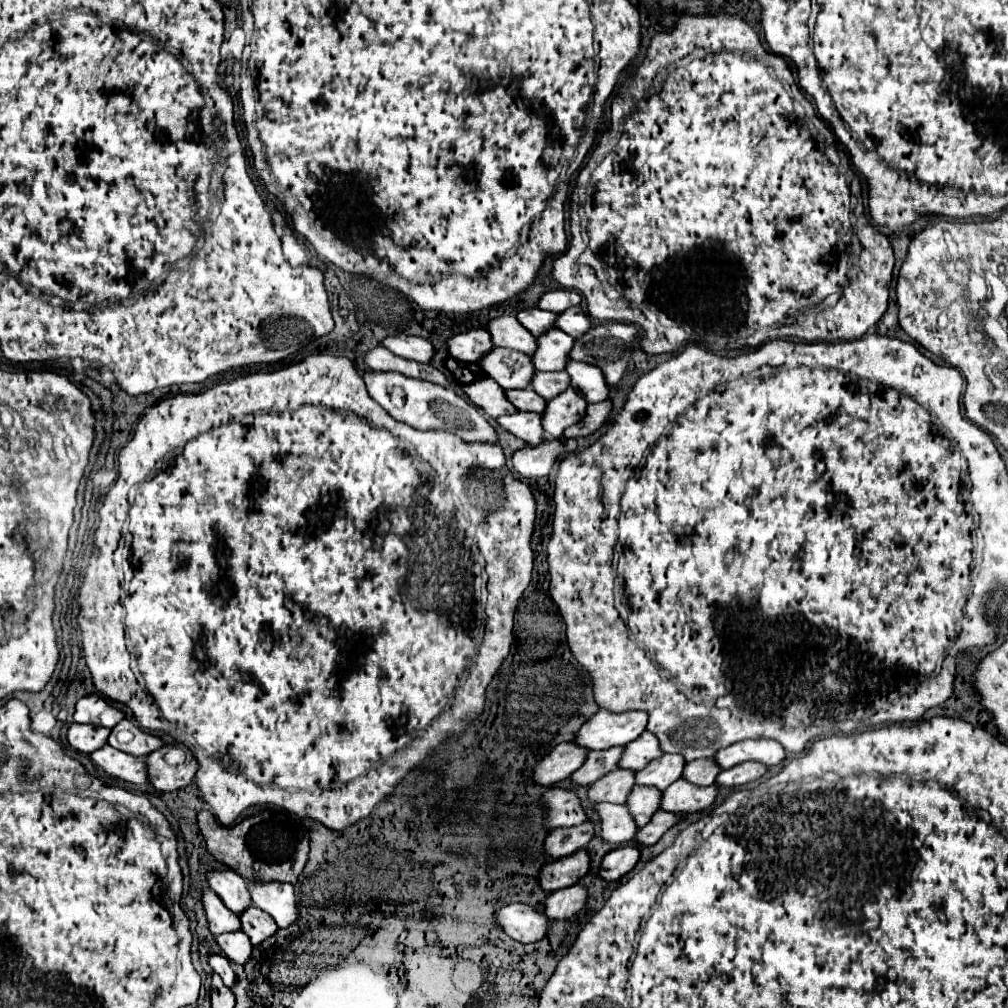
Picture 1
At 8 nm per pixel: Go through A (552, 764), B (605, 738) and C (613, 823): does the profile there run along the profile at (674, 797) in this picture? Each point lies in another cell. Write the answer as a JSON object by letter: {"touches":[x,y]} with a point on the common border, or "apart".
{"A":"apart","B":"apart","C":"apart"}

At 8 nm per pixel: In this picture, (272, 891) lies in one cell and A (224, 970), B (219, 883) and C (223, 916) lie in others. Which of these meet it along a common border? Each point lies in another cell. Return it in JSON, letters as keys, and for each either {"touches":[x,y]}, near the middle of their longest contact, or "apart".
{"A":"apart","B":{"touches":[249,892]},"C":"apart"}

